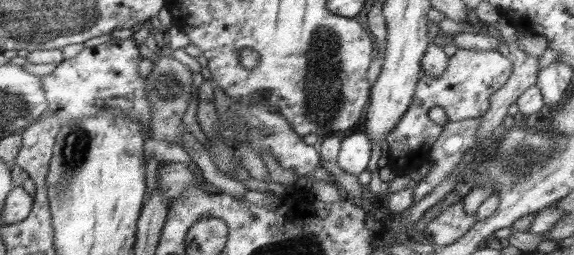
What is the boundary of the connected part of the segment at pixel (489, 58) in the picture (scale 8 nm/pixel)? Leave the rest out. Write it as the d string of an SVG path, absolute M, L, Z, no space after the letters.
M458 49L449 57L447 69L440 76L422 74L419 79L413 102L395 128L386 136L389 144L387 166L397 176L410 176L422 164L430 163L432 144L442 134L443 127L429 118L430 109L438 106L446 112L448 122L482 118L490 107L490 96L503 88L513 71L511 57L498 50L482 51Z

